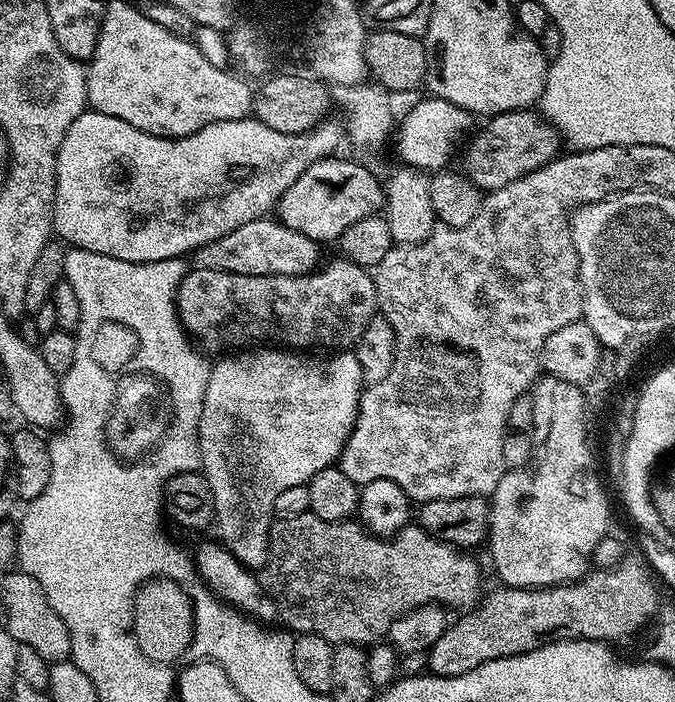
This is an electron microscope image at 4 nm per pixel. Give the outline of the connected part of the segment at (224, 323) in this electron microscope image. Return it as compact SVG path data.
M339 259L321 263L315 272L305 276L243 276L193 267L176 288L176 314L189 337L209 353L228 354L265 342L288 350L351 349L358 338L362 338L362 330L366 330L372 317L377 315L376 282L369 269L358 266L353 260Z

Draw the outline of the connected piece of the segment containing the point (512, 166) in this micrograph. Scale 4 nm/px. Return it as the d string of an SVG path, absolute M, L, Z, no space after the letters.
M519 108L513 112L503 112L493 116L485 124L488 125L467 141L463 149L464 168L462 167L463 175L485 193L493 192L496 188L506 186L546 166L555 160L561 151L560 133L540 115L539 111Z

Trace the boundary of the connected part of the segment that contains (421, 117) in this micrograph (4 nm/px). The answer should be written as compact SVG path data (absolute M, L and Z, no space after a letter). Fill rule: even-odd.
M433 96L427 99L414 105L403 122L401 119L394 136L394 144L396 142L400 162L407 167L418 168L423 172L437 172L447 165L445 163L455 154L456 148L458 147L458 152L465 143L466 137L473 131L474 117L472 113L462 110L462 106L454 106L454 102L446 102L445 99Z

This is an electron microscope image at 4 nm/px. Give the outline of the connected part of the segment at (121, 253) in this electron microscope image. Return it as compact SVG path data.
M85 110L81 116L74 118L70 130L66 130L66 138L62 138L62 146L56 155L56 193L54 194L54 210L52 211L53 233L57 237L61 236L59 239L65 245L90 250L94 254L102 254L110 258L118 258L122 262L141 264L142 262L158 262L159 260L175 260L187 257L187 252L188 255L195 253L196 249L230 234L230 230L238 230L238 226L246 226L246 222L254 222L267 217L271 213L268 211L271 208L273 211L279 205L280 195L286 190L290 190L290 186L294 186L294 182L298 182L298 174L302 174L302 170L314 166L314 162L329 159L335 153L332 151L339 146L340 139L343 141L346 136L345 125L339 119L338 121L332 119L323 119L302 134L278 134L278 130L270 130L270 126L266 126L255 118L223 120L222 122L214 122L189 136L169 138L146 134L142 130L130 126L130 122L122 122L122 118Z

